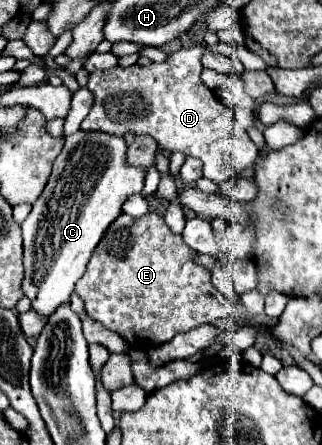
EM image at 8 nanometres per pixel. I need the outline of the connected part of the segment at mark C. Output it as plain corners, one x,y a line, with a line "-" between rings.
82,130
64,138
64,148
54,160
52,174
32,212
22,222
26,272
22,290
40,316
50,318
60,304
70,300
74,284
82,278
106,228
122,214
126,198
142,192
142,170
126,166
124,156
124,138

